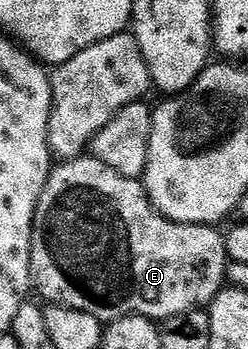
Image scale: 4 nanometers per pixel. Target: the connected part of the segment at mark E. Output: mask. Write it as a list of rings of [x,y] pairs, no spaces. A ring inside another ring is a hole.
[[[84,156],[60,161],[52,169],[49,180],[41,192],[41,200],[35,213],[35,231],[31,245],[31,277],[34,289],[37,294],[39,290],[40,296],[38,295],[38,297],[44,303],[53,306],[68,306],[74,310],[89,312],[89,316],[97,316],[97,320],[104,324],[116,322],[125,316],[141,316],[151,319],[156,324],[164,324],[170,318],[181,317],[182,314],[191,313],[194,310],[206,311],[210,307],[211,301],[225,288],[228,265],[227,240],[222,229],[219,231],[219,228],[214,225],[181,224],[164,218],[151,202],[151,198],[147,194],[147,187],[140,179],[121,176],[121,172],[113,172],[113,168],[109,168],[109,164],[101,164],[101,160],[96,158]]]

